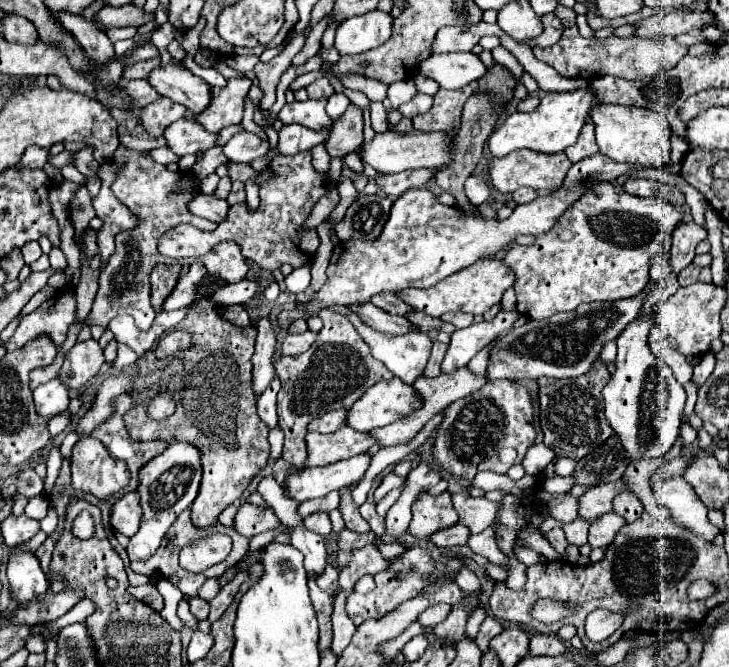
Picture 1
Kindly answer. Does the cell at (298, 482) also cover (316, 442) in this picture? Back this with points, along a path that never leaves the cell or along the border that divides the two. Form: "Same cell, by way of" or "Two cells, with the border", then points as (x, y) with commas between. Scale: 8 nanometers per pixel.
Two cells, with the border (304, 468), (324, 467), (325, 465), (338, 463), (339, 461), (344, 461), (355, 455), (367, 452)

